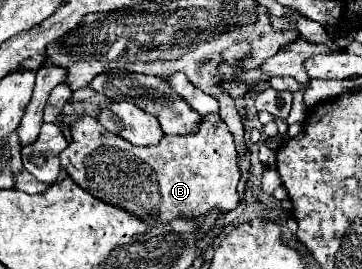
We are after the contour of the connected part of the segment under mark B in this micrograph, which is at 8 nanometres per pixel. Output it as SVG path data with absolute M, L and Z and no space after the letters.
M88 114L76 118L70 126L72 142L66 150L60 152L60 162L68 170L70 178L80 184L80 188L88 190L92 196L100 200L108 200L116 206L126 208L132 214L140 214L142 218L156 216L162 222L170 222L182 214L204 214L210 208L234 210L238 204L237 185L240 170L237 164L237 152L231 132L226 128L220 114L206 114L200 120L196 134L186 136L162 136L156 146L132 146L116 138L116 134L104 130L96 118Z

